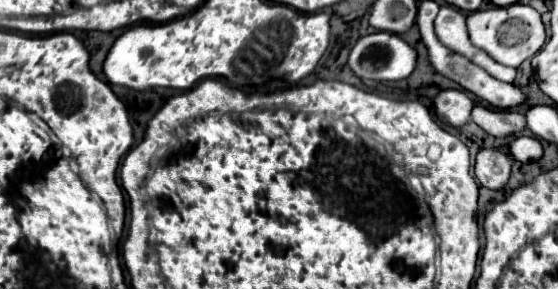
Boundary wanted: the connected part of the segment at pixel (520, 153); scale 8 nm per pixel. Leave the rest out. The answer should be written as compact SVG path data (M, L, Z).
M516 136L510 142L510 154L518 160L518 162L530 162L530 160L540 160L542 158L542 144L536 138L528 138L528 136Z

